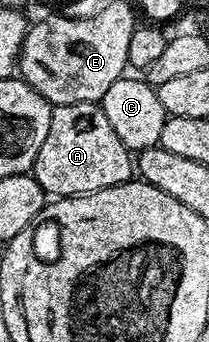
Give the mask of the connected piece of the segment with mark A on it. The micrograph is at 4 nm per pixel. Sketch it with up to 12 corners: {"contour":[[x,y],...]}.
{"contour":[[99,103],[52,109],[30,174],[45,196],[129,182]]}

